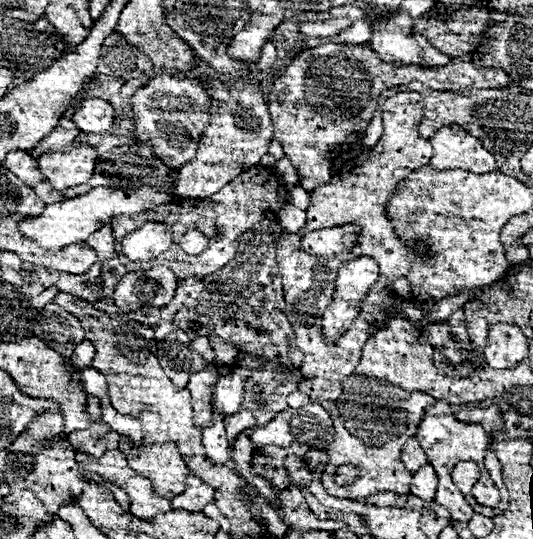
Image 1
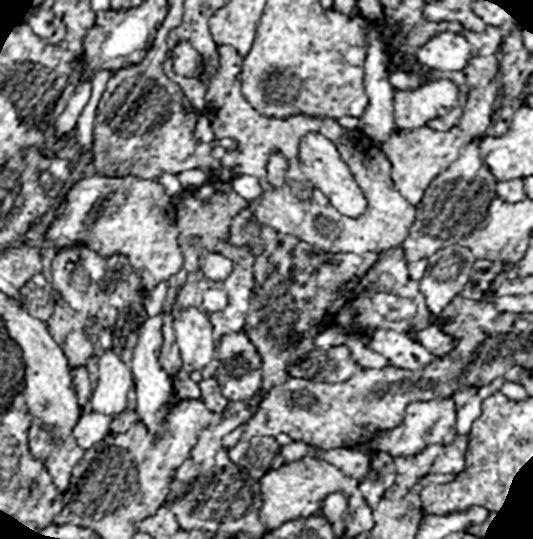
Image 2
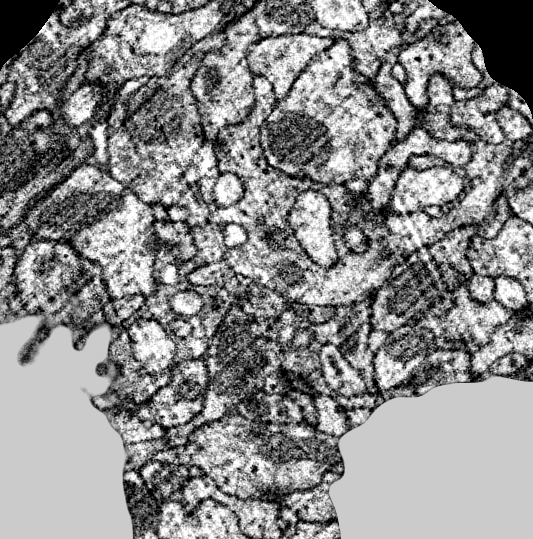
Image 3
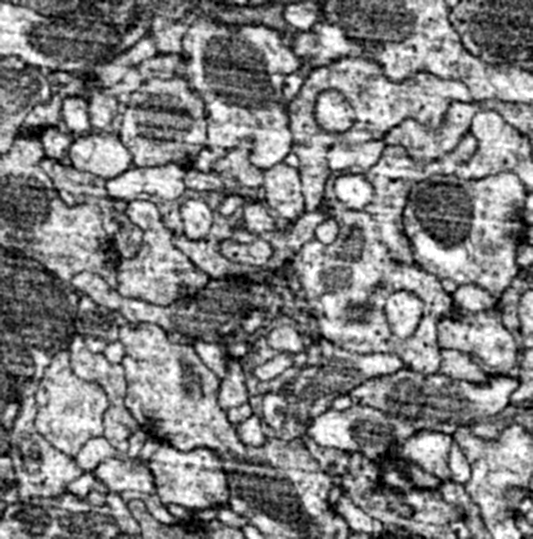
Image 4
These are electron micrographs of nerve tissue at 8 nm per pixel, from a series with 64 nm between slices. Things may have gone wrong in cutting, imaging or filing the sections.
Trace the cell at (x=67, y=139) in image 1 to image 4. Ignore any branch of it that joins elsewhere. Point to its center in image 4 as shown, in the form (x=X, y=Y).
(x=75, y=109)

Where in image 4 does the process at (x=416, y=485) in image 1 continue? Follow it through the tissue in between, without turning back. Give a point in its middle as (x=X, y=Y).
(x=458, y=464)

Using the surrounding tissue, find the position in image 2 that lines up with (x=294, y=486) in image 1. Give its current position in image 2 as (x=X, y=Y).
(x=492, y=299)

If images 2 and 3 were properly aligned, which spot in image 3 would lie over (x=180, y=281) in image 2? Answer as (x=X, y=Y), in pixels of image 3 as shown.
(x=151, y=303)

